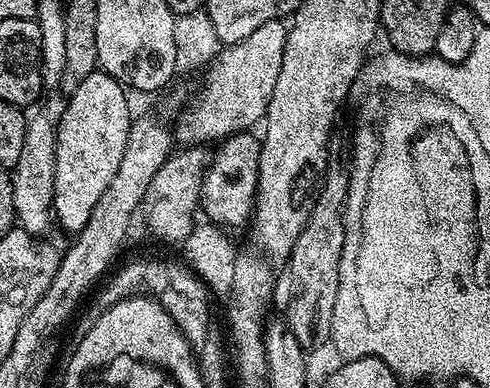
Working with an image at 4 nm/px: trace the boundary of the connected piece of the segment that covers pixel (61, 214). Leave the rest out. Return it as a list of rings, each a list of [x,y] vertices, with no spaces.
[[[95,69],[85,81],[80,81],[76,93],[72,93],[66,100],[66,108],[62,116],[56,119],[56,173],[54,185],[54,213],[53,218],[69,233],[77,233],[88,225],[88,217],[92,209],[96,209],[96,201],[104,197],[104,189],[112,181],[116,169],[120,166],[120,159],[124,156],[124,149],[129,139],[129,129],[132,122],[130,103],[126,100],[127,88],[117,83],[111,75],[100,69]]]

